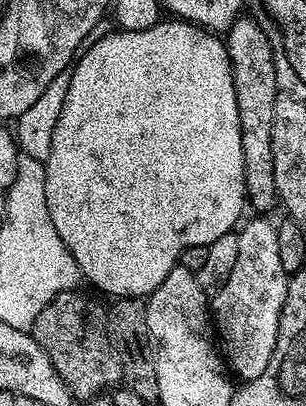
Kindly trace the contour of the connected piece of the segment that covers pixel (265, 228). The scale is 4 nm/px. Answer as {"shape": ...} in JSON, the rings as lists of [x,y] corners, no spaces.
{"shape":[[[261,215],[254,216],[252,219],[254,221],[246,220],[237,233],[237,254],[231,279],[227,279],[225,286],[216,290],[211,297],[211,321],[215,326],[215,337],[219,342],[220,352],[223,354],[228,372],[234,378],[241,377],[242,382],[263,375],[263,371],[267,371],[267,363],[271,363],[290,278],[290,274],[283,271],[283,263],[279,260],[279,235],[276,224],[272,220],[265,221],[269,219]]]}

